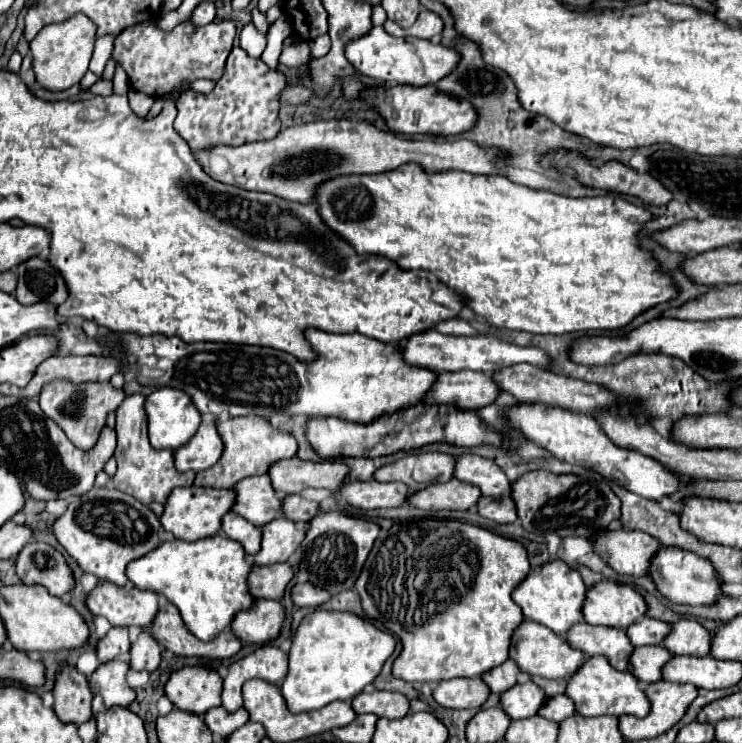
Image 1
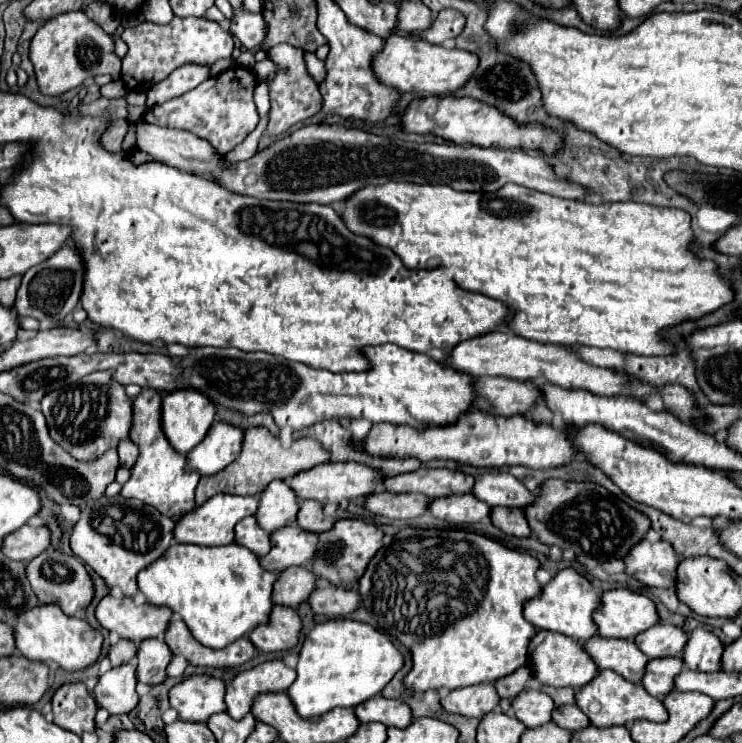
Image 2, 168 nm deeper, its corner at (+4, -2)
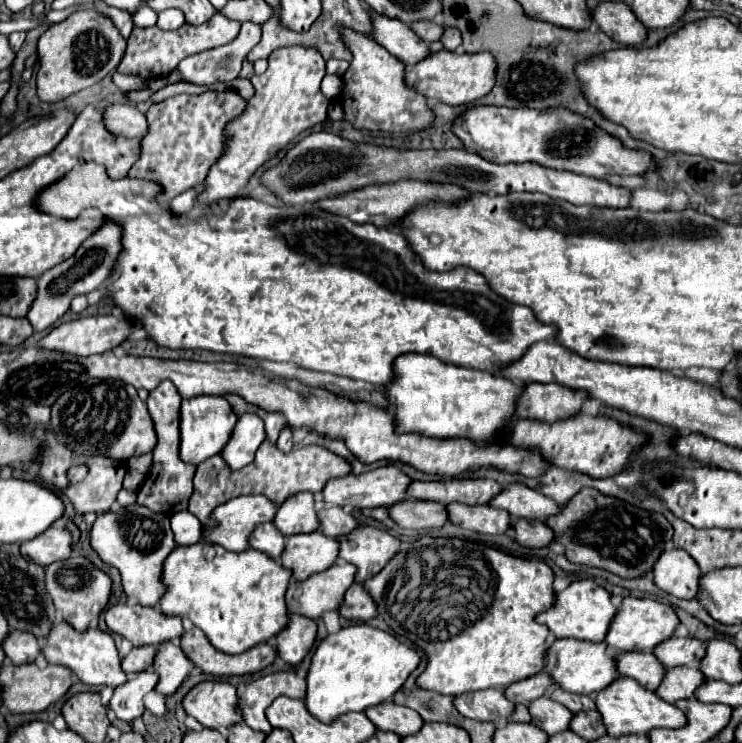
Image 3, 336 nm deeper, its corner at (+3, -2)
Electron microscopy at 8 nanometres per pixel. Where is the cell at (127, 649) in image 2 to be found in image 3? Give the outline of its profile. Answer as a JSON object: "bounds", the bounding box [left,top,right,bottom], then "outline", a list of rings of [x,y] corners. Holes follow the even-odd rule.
{"bounds":[122,646,156,674],"outline":[[[138,646],[138,648],[132,648],[132,652],[122,658],[122,670],[126,674],[142,672],[142,670],[146,670],[146,668],[152,666],[154,654],[156,654],[156,648],[154,646]]]}

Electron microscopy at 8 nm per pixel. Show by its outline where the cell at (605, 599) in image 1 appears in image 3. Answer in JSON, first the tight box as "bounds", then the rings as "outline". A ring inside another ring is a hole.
{"bounds":[604,596,680,652],"outline":[[[626,596],[618,608],[618,616],[614,616],[614,624],[610,624],[610,632],[606,634],[604,642],[614,652],[630,652],[630,650],[640,650],[640,652],[648,650],[650,652],[654,646],[658,646],[660,642],[664,642],[666,638],[672,636],[678,622],[680,620],[670,604],[662,604],[662,602],[650,600],[650,598]]]}

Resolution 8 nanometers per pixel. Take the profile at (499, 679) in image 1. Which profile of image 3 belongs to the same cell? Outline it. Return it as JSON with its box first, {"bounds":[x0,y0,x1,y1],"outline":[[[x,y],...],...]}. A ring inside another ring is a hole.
{"bounds":[504,672,552,704],"outline":[[[540,672],[538,676],[528,676],[526,680],[518,680],[510,684],[510,688],[506,688],[504,694],[514,704],[530,704],[532,700],[540,698],[550,684],[552,678],[546,672]]]}

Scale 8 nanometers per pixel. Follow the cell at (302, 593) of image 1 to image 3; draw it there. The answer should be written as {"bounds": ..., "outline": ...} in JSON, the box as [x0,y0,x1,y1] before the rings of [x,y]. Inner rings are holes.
{"bounds":[336,584,376,622],"outline":[[[352,584],[350,590],[346,590],[346,596],[336,612],[342,618],[366,622],[376,616],[376,604],[368,596],[368,592],[362,588],[362,584]]]}

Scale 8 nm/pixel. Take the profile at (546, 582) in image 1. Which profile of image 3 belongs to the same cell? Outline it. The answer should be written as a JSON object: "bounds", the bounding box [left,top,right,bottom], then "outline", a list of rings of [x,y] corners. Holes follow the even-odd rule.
{"bounds":[536,578,616,642],"outline":[[[584,578],[584,580],[572,582],[562,592],[556,592],[554,606],[538,614],[536,622],[548,626],[556,638],[578,638],[588,642],[602,642],[614,614],[616,614],[616,608],[610,602],[610,594],[602,586],[598,586],[594,580]]]}

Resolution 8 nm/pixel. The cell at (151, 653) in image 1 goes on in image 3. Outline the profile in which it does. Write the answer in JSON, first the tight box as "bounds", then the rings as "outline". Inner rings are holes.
{"bounds":[152,640,194,696],"outline":[[[168,640],[166,644],[160,644],[154,656],[154,664],[152,664],[154,672],[158,672],[158,684],[154,690],[164,696],[176,692],[176,688],[188,676],[192,666],[194,664],[184,656],[178,642]]]}

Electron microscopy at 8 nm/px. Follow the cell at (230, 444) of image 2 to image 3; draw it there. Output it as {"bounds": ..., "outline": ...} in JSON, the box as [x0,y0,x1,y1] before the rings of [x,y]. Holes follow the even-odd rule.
{"bounds":[222,414,266,470],"outline":[[[242,414],[238,416],[238,424],[234,426],[234,436],[230,436],[230,444],[222,450],[222,458],[232,470],[240,470],[254,460],[258,446],[266,440],[264,422],[258,414]]]}

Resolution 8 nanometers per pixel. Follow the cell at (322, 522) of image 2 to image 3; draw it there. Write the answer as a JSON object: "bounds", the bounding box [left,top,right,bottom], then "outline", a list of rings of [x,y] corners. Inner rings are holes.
{"bounds":[318,508,358,536],"outline":[[[324,508],[318,512],[320,518],[320,532],[326,536],[340,536],[340,534],[348,534],[358,526],[358,520],[348,514],[344,508]]]}

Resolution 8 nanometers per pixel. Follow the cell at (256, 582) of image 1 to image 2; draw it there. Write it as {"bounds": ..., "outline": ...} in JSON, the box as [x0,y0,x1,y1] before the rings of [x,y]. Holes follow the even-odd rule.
{"bounds":[273,566,317,608],"outline":[[[297,566],[281,572],[277,586],[273,590],[273,602],[279,606],[299,608],[301,602],[307,602],[311,592],[317,588],[317,576],[309,566]]]}

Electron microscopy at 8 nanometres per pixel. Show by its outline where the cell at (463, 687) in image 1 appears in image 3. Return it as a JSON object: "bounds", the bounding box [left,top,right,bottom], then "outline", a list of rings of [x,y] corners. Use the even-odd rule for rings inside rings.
{"bounds":[454,688,514,722],"outline":[[[488,688],[486,692],[466,692],[466,696],[456,696],[454,708],[466,718],[494,722],[498,718],[508,718],[514,710],[514,704],[504,696],[504,690]]]}

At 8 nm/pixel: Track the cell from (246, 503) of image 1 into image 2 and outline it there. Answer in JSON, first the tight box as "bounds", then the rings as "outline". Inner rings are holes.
{"bounds":[257,480,301,532],"outline":[[[275,480],[261,492],[259,496],[261,508],[257,510],[257,522],[263,530],[275,532],[283,526],[291,526],[297,522],[297,512],[301,508],[301,502],[293,488],[285,480]]]}

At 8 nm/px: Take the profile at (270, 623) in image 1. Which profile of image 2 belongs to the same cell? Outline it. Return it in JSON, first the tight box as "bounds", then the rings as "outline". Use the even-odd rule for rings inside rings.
{"bounds":[249,606,301,652],"outline":[[[275,606],[269,618],[269,624],[257,628],[249,634],[255,648],[263,652],[285,652],[297,646],[301,632],[301,618],[293,608]]]}

